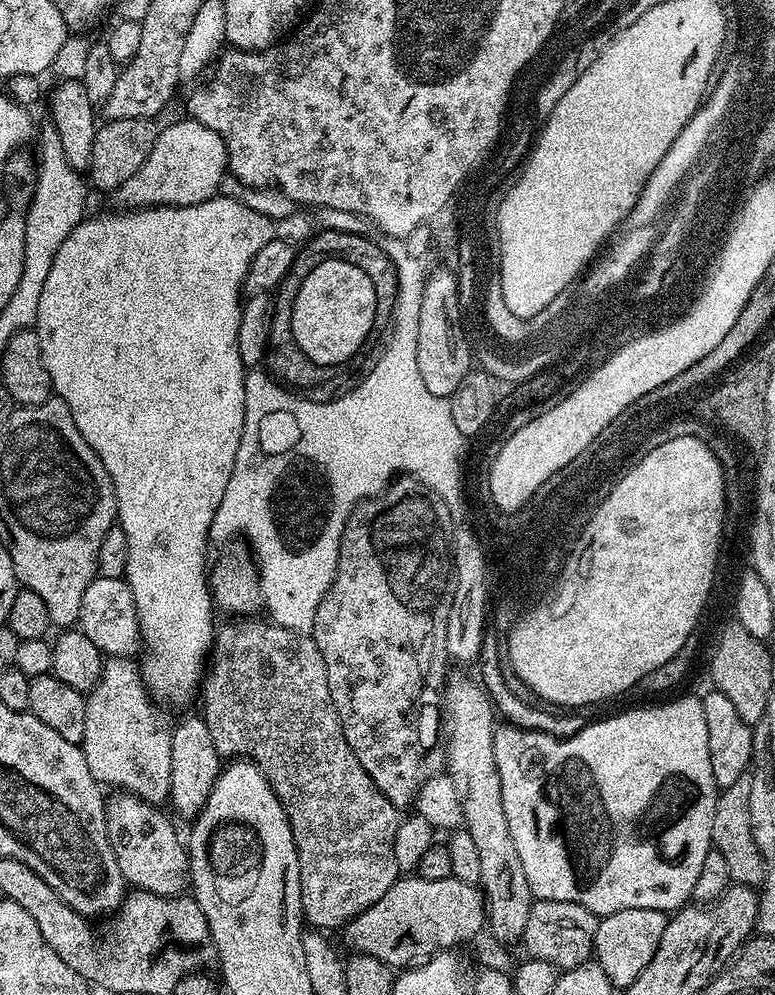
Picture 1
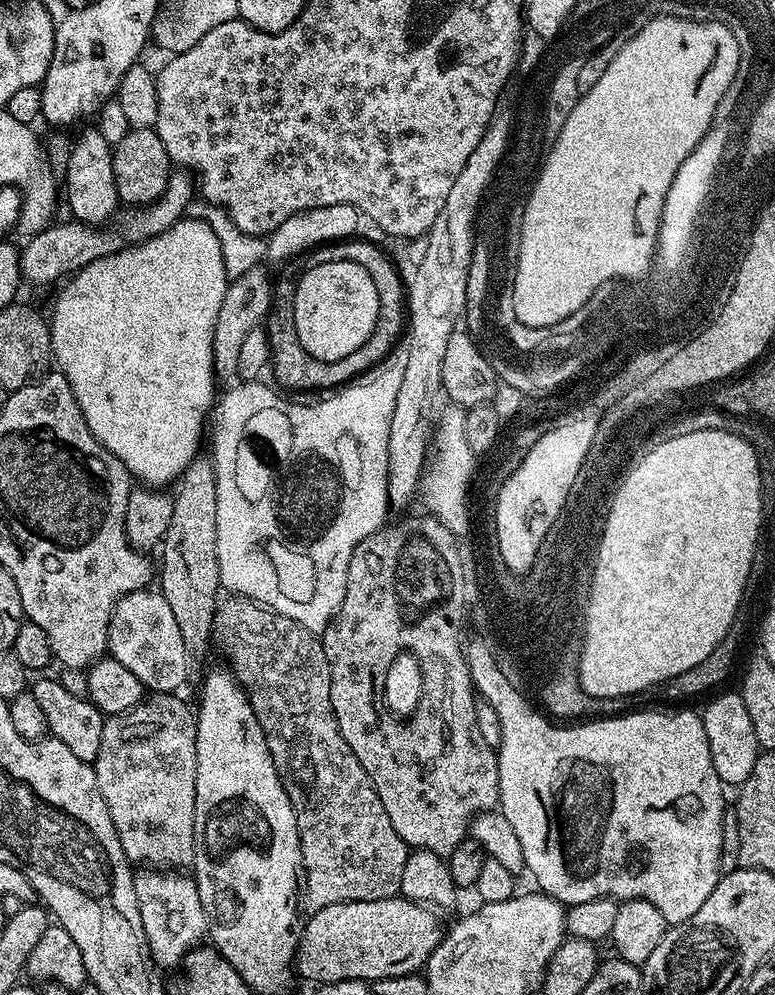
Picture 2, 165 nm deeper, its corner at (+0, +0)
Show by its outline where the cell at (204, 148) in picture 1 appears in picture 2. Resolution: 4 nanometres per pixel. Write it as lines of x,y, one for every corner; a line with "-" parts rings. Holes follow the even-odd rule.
176,170
169,175
168,185
151,204
125,207
117,211
111,221
103,226
81,224
79,220
71,218
65,219
65,224
53,223
43,228
37,236
27,237
25,244
28,245
19,249
19,274
27,283
29,280
32,284
52,284
60,279
63,281
98,258
108,256
111,252
120,252
129,244
139,244
142,240
162,234
184,216
184,210
193,198
193,177
187,171

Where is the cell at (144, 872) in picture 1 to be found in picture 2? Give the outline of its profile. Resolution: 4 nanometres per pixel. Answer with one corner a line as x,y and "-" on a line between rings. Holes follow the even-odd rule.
140,870
135,873
134,890
138,894
138,910
142,914
144,941
150,946
152,956
161,969
179,969
187,955
208,936
208,915
202,910
202,898
198,898
196,881
176,870

